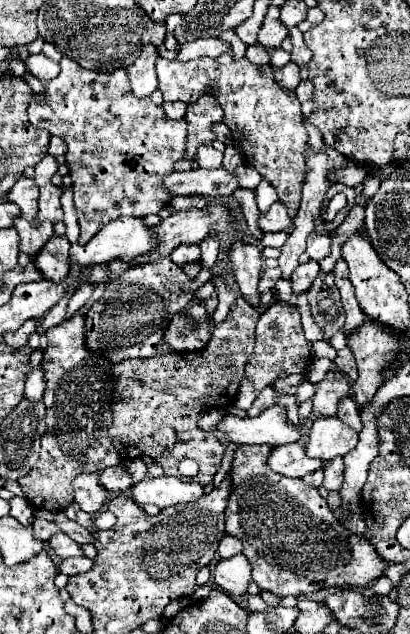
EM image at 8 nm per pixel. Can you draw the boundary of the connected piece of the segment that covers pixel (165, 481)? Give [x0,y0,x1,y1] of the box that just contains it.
[128,476,204,508]

